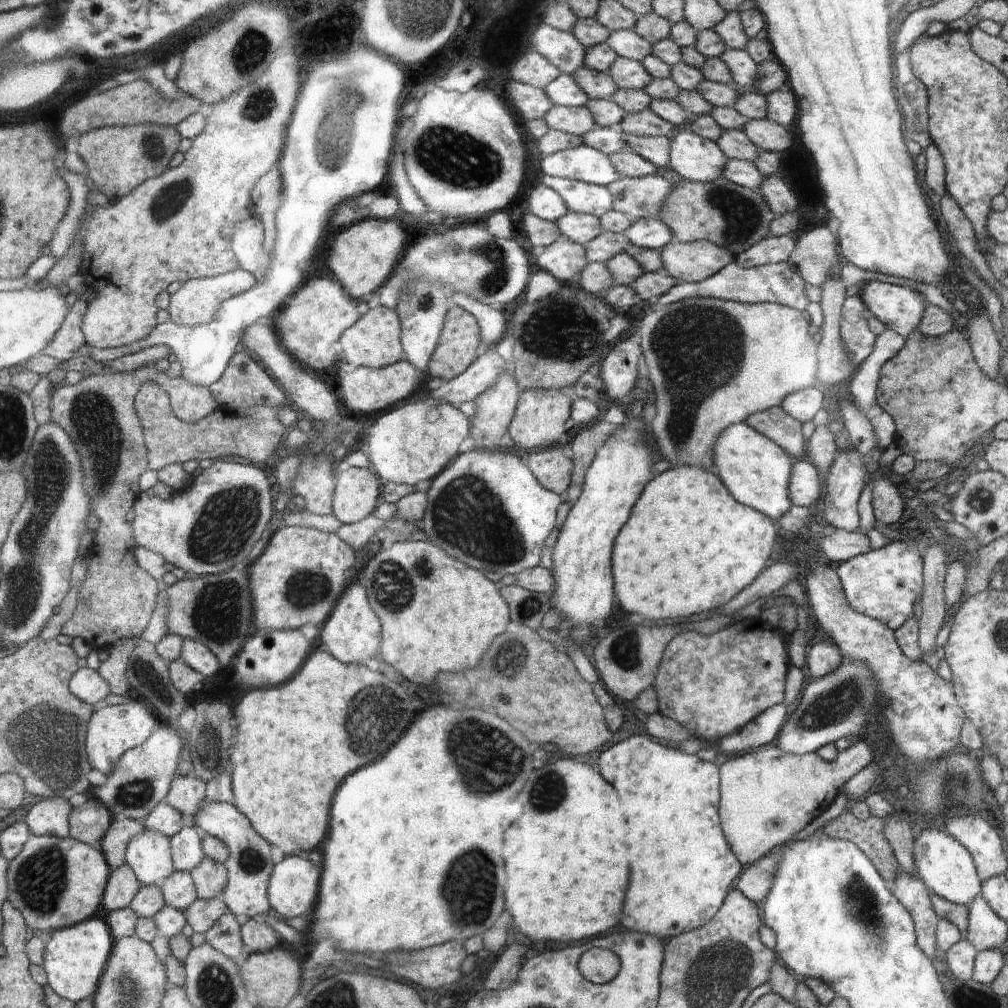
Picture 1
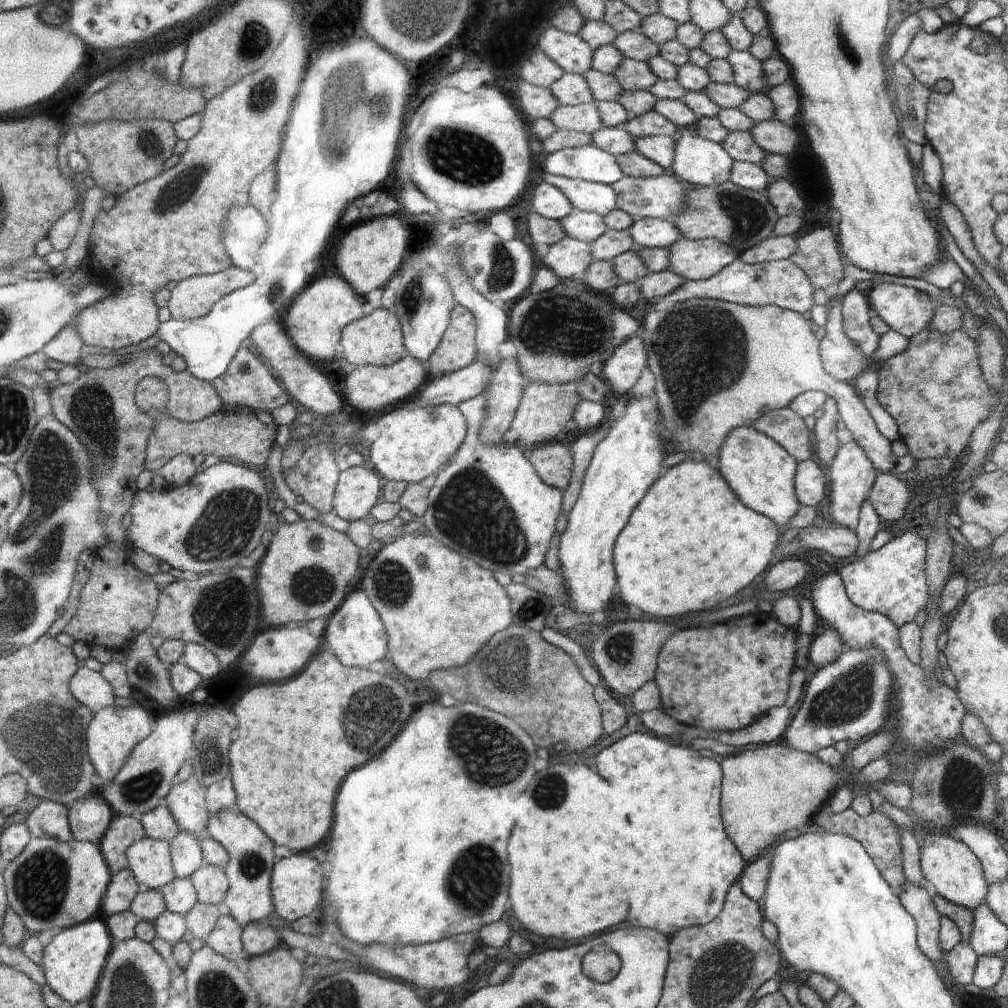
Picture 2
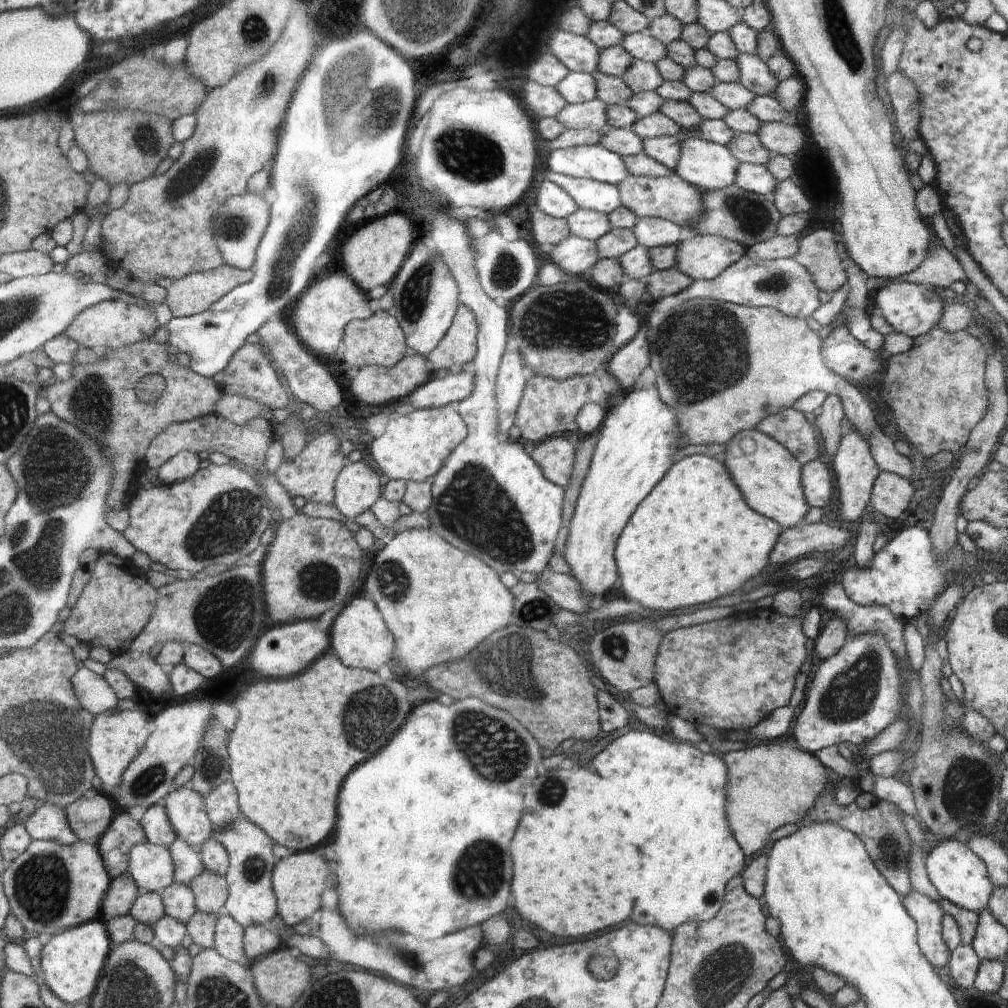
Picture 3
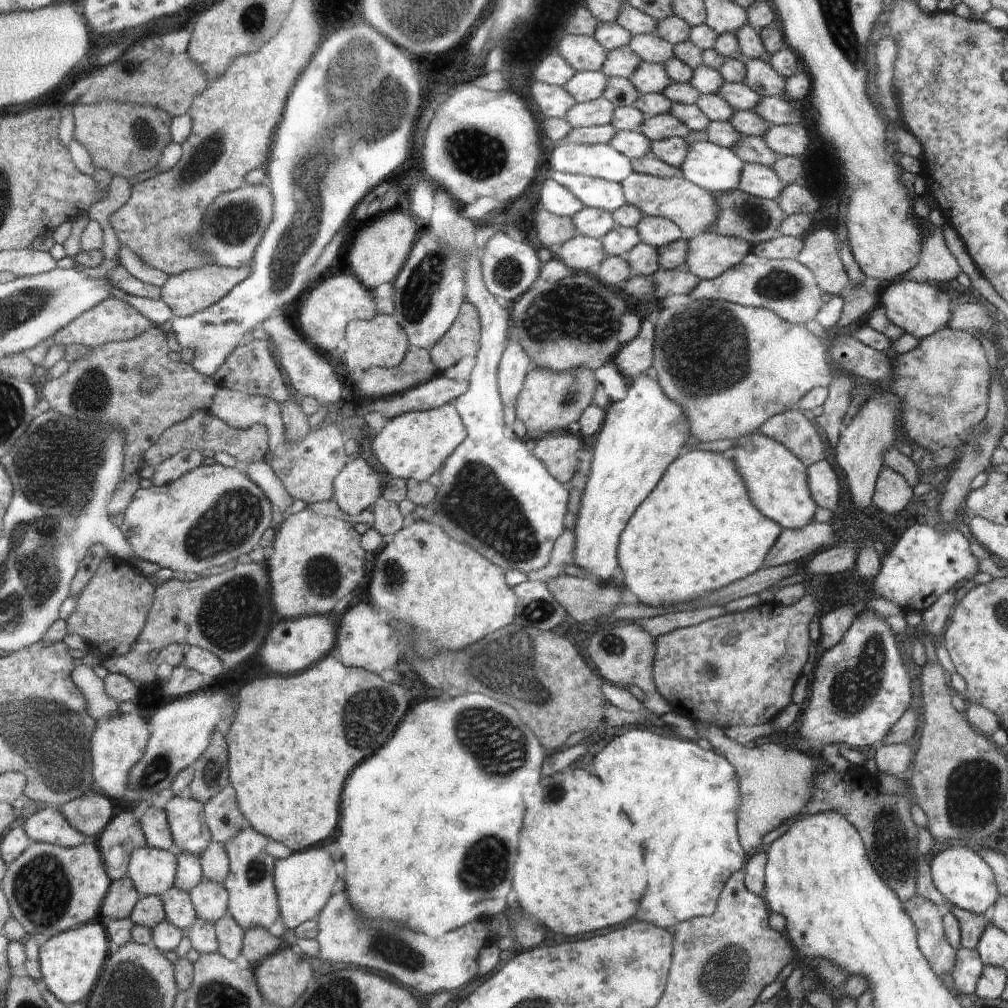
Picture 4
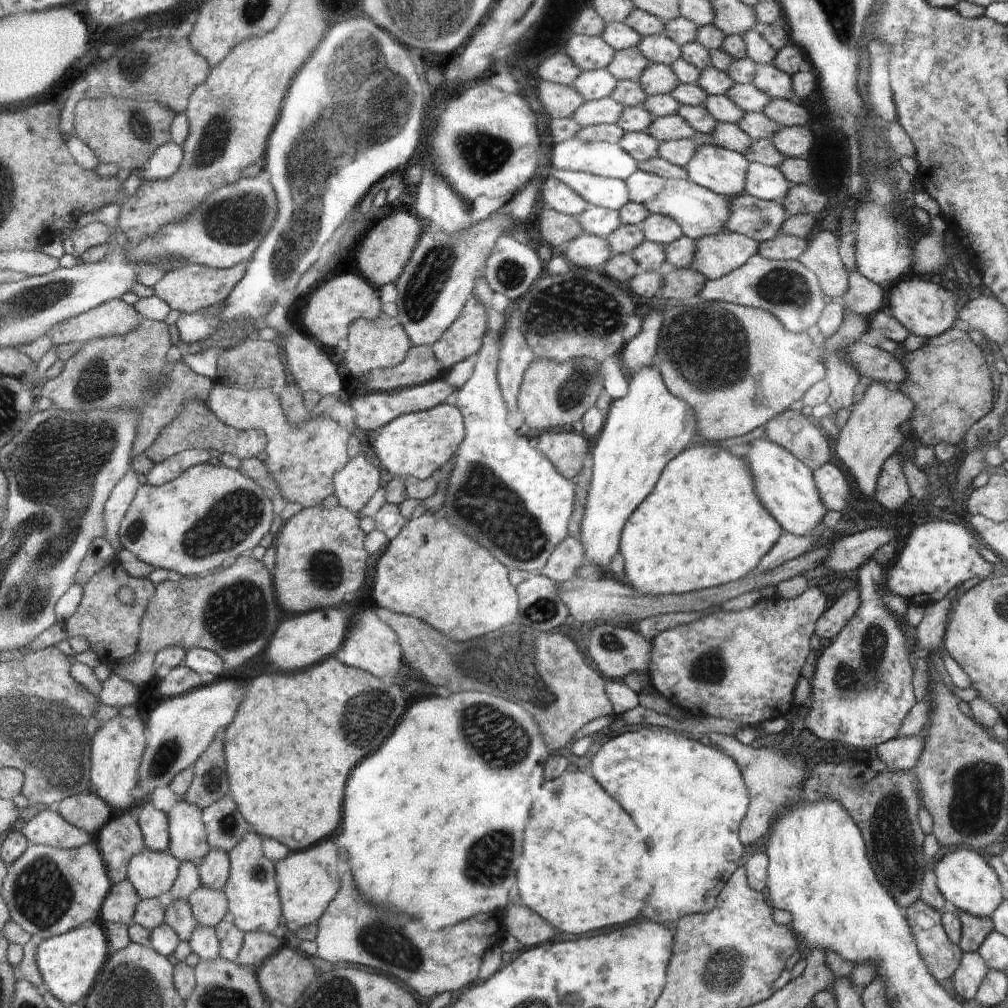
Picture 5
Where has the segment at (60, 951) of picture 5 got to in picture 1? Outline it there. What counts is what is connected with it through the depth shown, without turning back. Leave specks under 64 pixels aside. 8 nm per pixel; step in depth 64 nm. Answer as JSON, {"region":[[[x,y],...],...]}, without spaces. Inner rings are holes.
{"region":[[[94,917],[53,933],[47,944],[44,965],[49,974],[49,984],[58,994],[74,1002],[96,998],[114,950],[112,933],[105,920]]]}

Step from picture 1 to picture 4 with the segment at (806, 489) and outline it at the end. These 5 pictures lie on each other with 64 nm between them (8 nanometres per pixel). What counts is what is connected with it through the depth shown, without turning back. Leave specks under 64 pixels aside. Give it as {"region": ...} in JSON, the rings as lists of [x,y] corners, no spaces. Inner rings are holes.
{"region":[[[820,459],[807,467],[807,483],[818,507],[837,512],[840,482],[826,459]]]}

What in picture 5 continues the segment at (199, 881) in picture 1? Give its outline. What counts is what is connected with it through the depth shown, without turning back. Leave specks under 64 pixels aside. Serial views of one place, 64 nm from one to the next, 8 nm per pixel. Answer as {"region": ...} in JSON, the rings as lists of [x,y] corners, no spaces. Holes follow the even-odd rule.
{"region":[[[202,885],[189,898],[202,925],[217,927],[231,912],[231,900],[225,891]]]}

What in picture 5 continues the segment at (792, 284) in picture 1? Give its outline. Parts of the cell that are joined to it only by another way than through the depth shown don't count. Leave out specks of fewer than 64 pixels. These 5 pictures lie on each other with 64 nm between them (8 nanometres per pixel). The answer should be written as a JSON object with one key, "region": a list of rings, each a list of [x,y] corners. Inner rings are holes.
{"region":[[[760,254],[752,256],[746,264],[732,270],[730,274],[708,279],[698,295],[704,301],[720,301],[766,310],[794,334],[807,332],[816,326],[826,308],[824,294],[814,272],[798,260],[772,260],[763,258]]]}

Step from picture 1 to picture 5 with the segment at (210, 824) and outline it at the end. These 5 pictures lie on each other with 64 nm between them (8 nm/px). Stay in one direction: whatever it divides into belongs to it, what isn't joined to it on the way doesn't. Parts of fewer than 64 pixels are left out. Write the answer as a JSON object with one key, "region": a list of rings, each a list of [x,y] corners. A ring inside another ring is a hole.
{"region":[[[254,831],[244,835],[244,840],[231,850],[231,877],[227,887],[226,894],[231,900],[230,915],[235,919],[235,923],[248,931],[270,931],[276,928],[278,918],[282,916],[283,910],[280,910],[279,886],[276,886],[278,872],[274,872],[274,861],[268,860],[263,850],[263,840],[261,836]]]}

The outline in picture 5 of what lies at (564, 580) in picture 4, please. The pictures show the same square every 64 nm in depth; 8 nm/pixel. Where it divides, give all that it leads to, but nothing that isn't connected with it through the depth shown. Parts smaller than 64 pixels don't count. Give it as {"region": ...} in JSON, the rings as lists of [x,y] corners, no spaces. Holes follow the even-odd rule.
{"region":[[[826,543],[823,547],[810,550],[807,554],[802,554],[793,560],[784,562],[778,568],[768,572],[749,575],[748,578],[730,582],[718,588],[694,590],[685,594],[638,594],[638,590],[624,581],[620,575],[600,575],[591,577],[576,577],[558,583],[558,596],[566,604],[570,614],[570,621],[594,622],[594,620],[612,620],[620,617],[630,618],[630,620],[642,620],[649,616],[662,613],[675,612],[701,612],[719,606],[720,603],[732,600],[733,597],[740,596],[746,592],[762,590],[765,586],[777,586],[778,583],[802,575],[804,571],[814,570],[818,566],[824,566],[826,554],[830,554],[834,544]]]}

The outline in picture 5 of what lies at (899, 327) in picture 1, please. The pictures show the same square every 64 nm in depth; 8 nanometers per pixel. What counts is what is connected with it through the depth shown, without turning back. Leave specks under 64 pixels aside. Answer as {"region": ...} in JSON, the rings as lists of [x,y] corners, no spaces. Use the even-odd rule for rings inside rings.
{"region":[[[913,277],[898,282],[897,286],[892,287],[888,302],[890,302],[888,308],[890,308],[892,316],[902,324],[910,335],[929,339],[957,325],[957,312],[954,308],[957,295],[954,290],[942,288],[938,283],[926,281],[924,278]]]}

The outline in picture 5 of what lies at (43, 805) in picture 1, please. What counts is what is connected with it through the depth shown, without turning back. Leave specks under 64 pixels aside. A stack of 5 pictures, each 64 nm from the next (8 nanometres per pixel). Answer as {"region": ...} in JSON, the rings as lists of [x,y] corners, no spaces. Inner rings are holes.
{"region":[[[42,811],[21,829],[31,842],[39,845],[60,847],[61,849],[79,849],[92,842],[88,831],[74,826],[59,811]]]}

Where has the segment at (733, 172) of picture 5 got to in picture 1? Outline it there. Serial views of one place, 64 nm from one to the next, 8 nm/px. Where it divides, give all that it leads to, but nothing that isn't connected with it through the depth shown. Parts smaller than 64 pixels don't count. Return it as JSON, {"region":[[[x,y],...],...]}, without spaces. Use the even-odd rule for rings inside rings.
{"region":[[[676,132],[671,141],[670,169],[683,179],[710,182],[723,174],[728,160],[718,143],[695,132]]]}

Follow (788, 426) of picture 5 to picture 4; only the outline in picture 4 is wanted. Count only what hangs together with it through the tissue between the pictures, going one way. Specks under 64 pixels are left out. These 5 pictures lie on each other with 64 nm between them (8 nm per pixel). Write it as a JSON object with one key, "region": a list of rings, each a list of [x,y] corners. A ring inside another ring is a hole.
{"region":[[[798,408],[769,418],[758,432],[783,443],[805,467],[824,459],[825,446],[818,430]]]}

